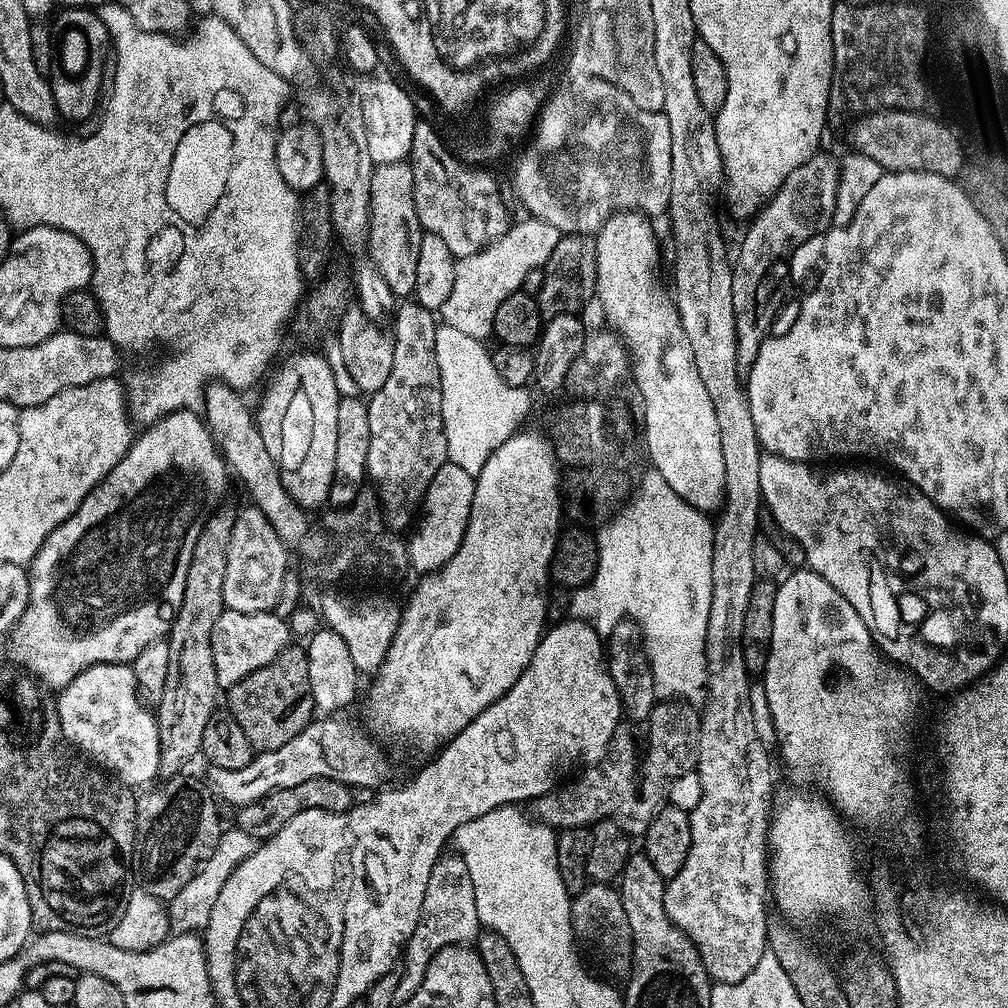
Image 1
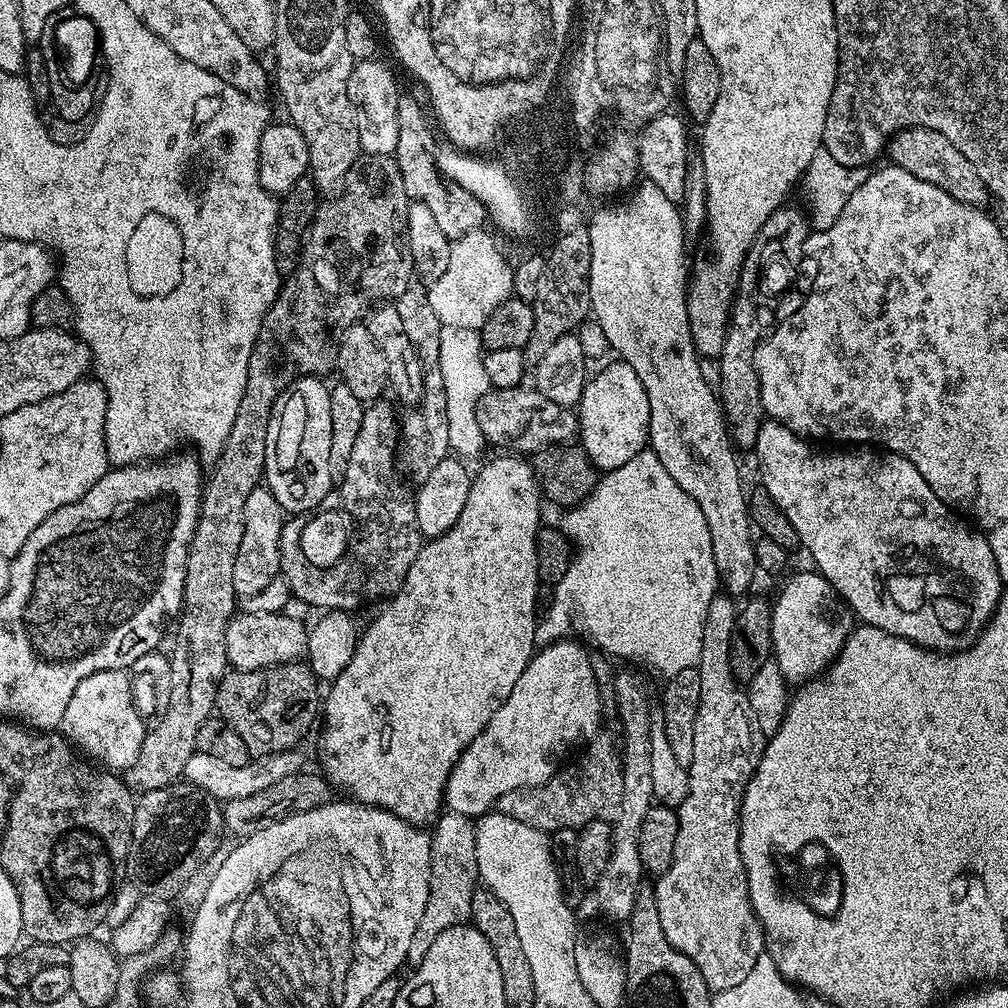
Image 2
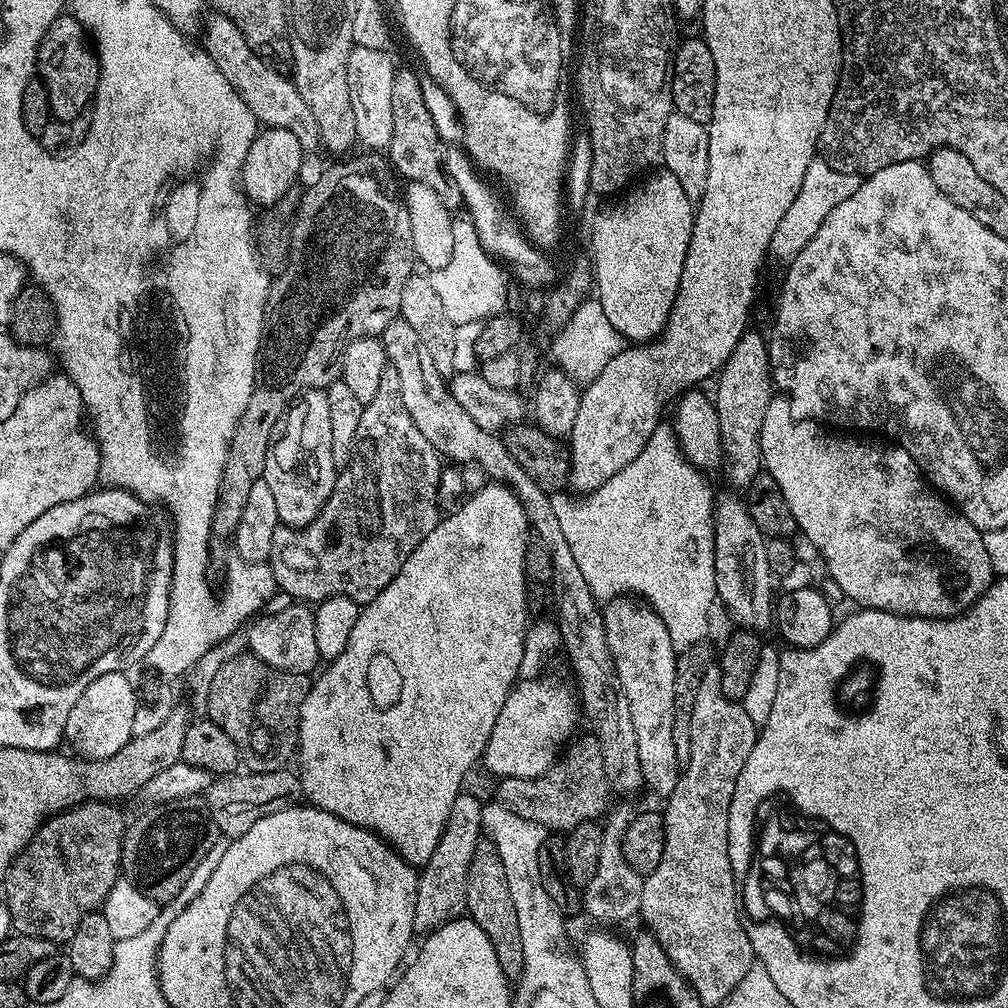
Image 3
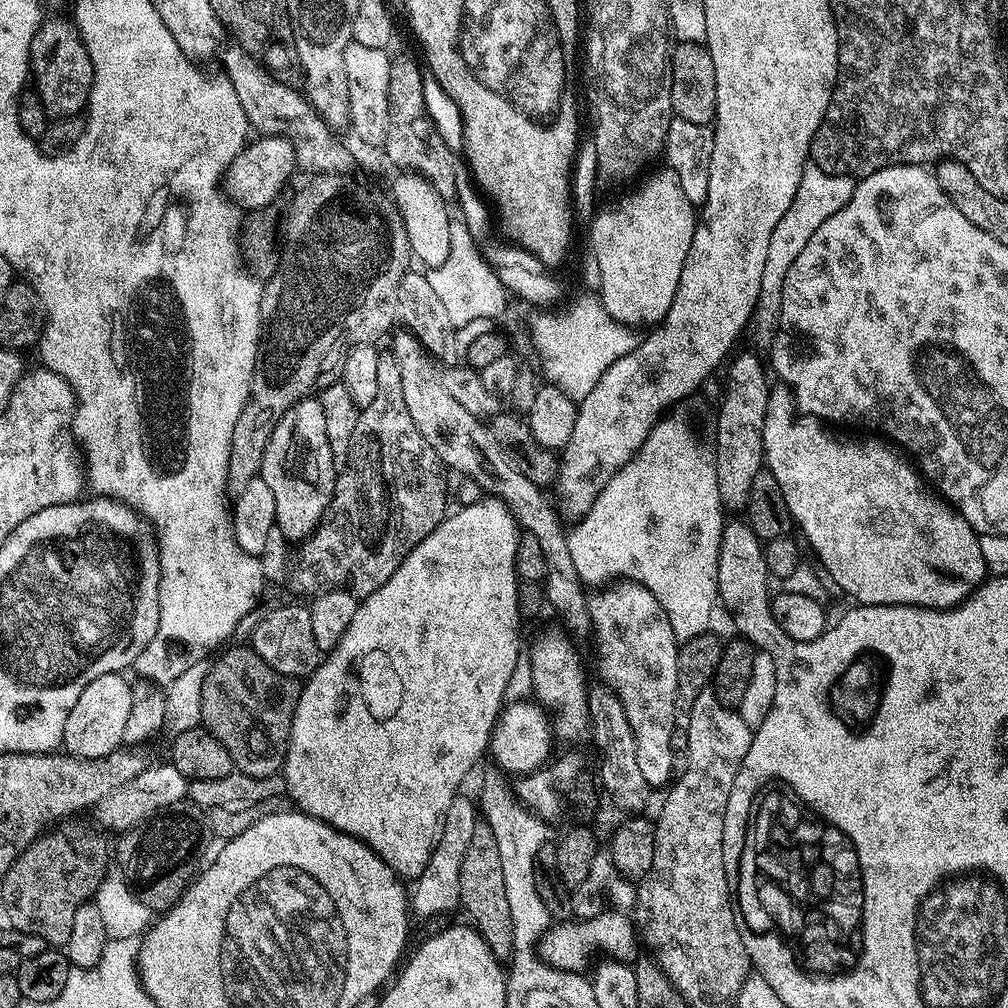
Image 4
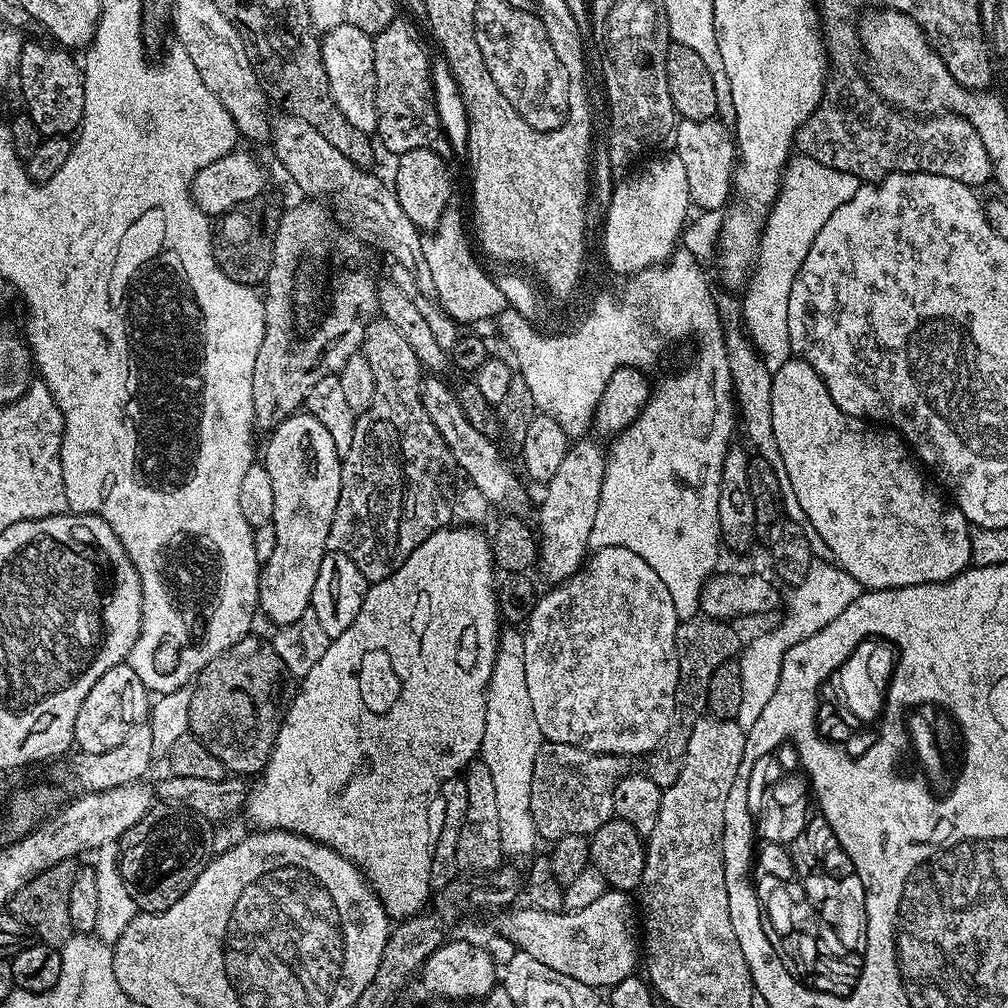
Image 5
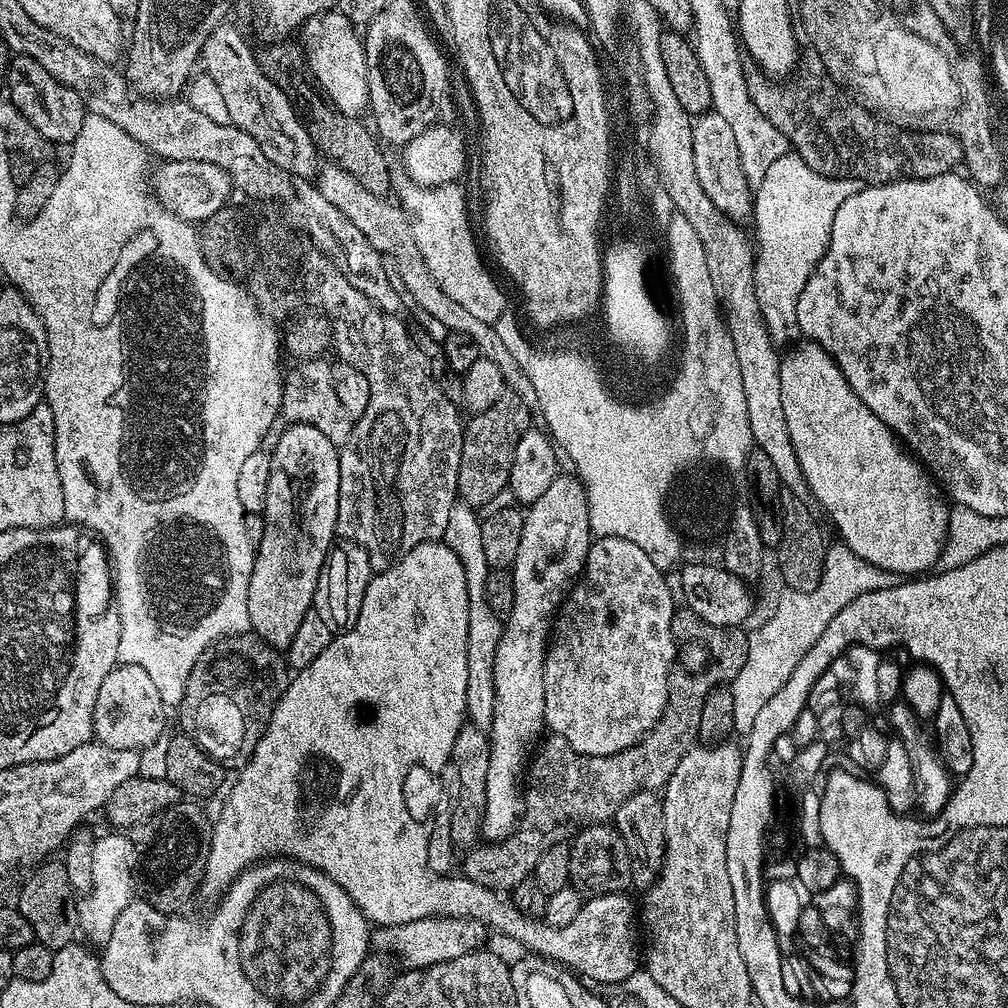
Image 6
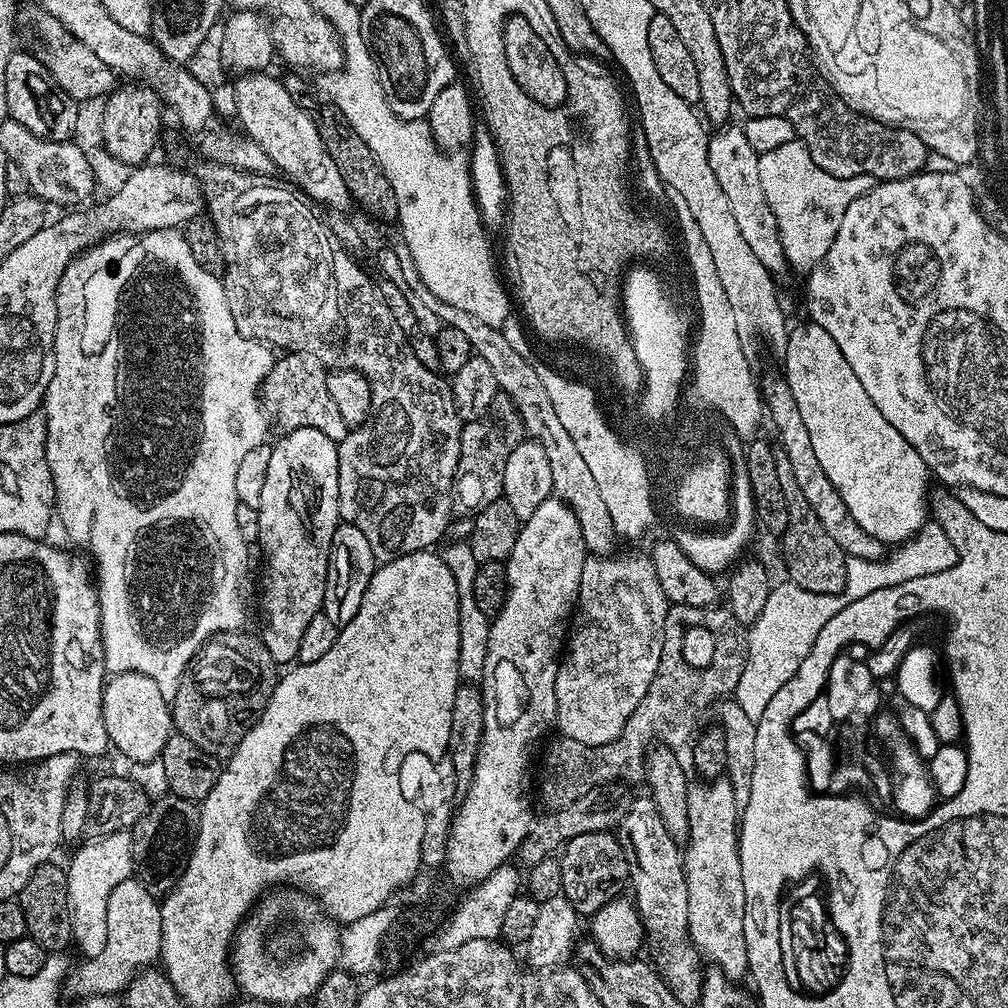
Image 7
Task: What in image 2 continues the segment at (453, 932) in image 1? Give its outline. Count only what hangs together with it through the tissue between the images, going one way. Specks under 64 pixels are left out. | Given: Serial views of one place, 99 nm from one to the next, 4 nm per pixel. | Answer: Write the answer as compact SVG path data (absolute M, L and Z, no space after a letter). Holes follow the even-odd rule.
M445 811L435 821L434 827L436 829L431 829L430 832L430 894L426 898L426 910L422 910L422 922L418 922L414 938L410 938L407 963L412 966L420 964L422 958L426 958L426 950L430 950L434 938L438 938L442 930L450 930L450 926L458 926L471 917L472 899L478 890L476 825L473 817Z

